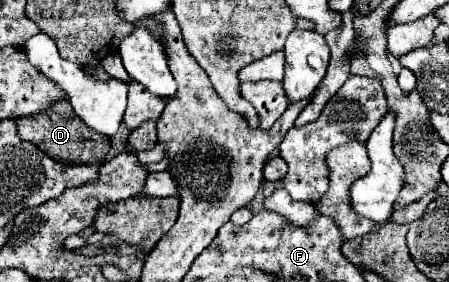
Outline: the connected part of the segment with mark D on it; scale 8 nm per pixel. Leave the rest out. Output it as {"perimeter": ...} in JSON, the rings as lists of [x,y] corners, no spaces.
{"perimeter":[[[56,101],[54,105],[46,107],[44,111],[28,117],[18,117],[18,135],[22,141],[30,141],[38,145],[48,157],[54,157],[54,161],[64,161],[64,163],[94,163],[94,161],[104,161],[108,151],[110,151],[110,139],[106,135],[96,133],[90,129],[70,107],[68,101]]]}

